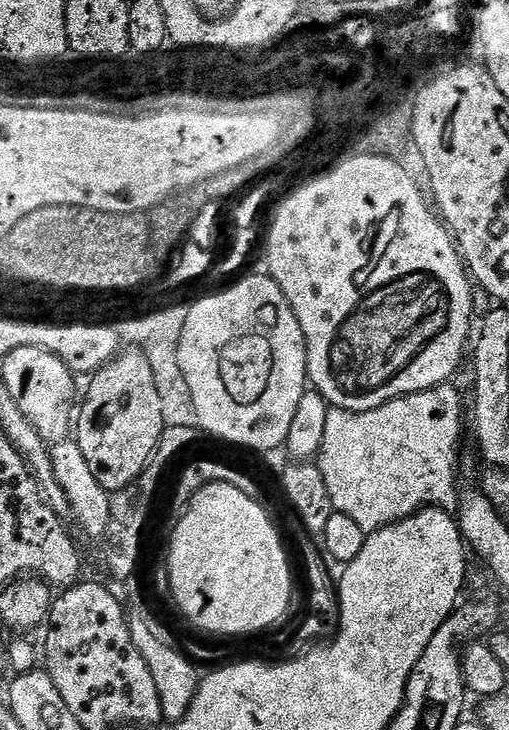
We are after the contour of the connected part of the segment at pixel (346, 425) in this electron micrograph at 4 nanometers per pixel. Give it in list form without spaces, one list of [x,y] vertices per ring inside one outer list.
[[[455,383],[406,394],[365,412],[329,407],[326,430],[318,453],[318,467],[330,490],[335,511],[358,522],[365,534],[377,532],[429,506],[452,510],[458,504],[456,451],[460,448],[460,392]]]

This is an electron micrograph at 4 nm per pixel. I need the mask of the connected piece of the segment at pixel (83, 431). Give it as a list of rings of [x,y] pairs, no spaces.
[[[143,349],[123,351],[111,363],[105,364],[92,377],[82,410],[78,412],[74,434],[79,449],[85,455],[98,484],[109,494],[128,488],[151,459],[163,434],[166,405],[158,394],[154,372]]]

